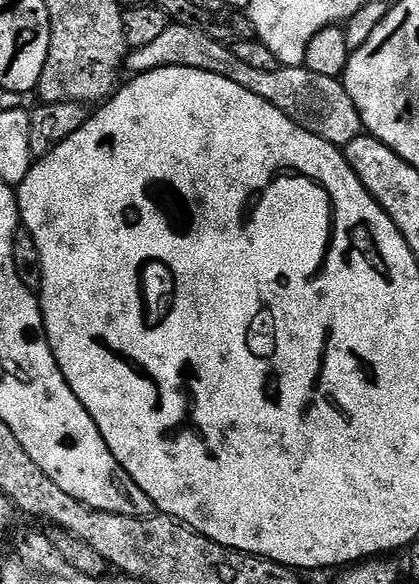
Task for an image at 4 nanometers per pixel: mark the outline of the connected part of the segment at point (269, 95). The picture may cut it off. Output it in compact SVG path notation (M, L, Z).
M169 22L166 30L151 45L129 50L126 67L127 70L132 70L132 73L143 73L163 67L185 67L221 75L242 85L242 89L250 89L250 93L258 93L258 97L282 109L282 113L286 113L299 127L330 141L341 149L350 145L350 141L354 141L354 137L358 137L364 131L364 122L358 113L358 105L350 101L350 93L346 93L343 82L337 76L314 73L306 65L281 66L273 71L253 69L247 61L242 61L242 57L238 57L238 53L229 44L219 43L191 22Z

